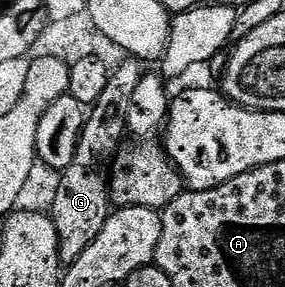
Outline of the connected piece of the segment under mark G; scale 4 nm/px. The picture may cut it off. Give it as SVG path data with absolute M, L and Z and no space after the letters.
M127 59L112 70L100 99L96 99L96 103L89 106L85 114L72 163L61 170L59 177L62 178L54 189L48 215L56 227L58 260L63 266L80 259L80 255L84 255L84 250L88 248L88 243L92 243L92 239L96 239L96 235L100 235L100 231L104 229L104 223L108 223L112 202L108 192L108 177L104 170L113 162L123 144L122 137L127 136L128 103L143 72L143 62L137 59Z

